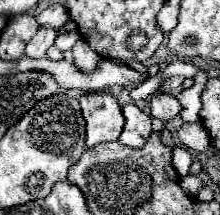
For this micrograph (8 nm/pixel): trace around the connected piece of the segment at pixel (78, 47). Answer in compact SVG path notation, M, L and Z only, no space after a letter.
M80 39L74 47L72 47L72 53L74 53L74 63L78 65L80 71L94 71L94 67L98 65L98 61L102 59L98 53L94 53L94 49L84 41Z

